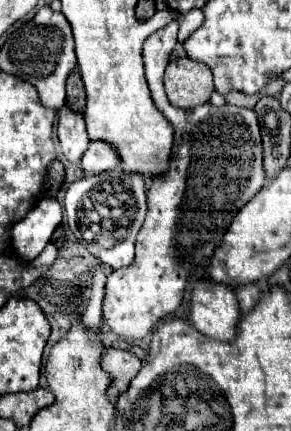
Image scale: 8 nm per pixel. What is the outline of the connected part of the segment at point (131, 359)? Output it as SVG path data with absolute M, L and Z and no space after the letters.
M105 348L101 358L101 368L113 378L111 386L107 388L107 398L111 404L115 404L117 396L129 388L131 378L135 378L141 370L141 360L133 352L119 348Z

